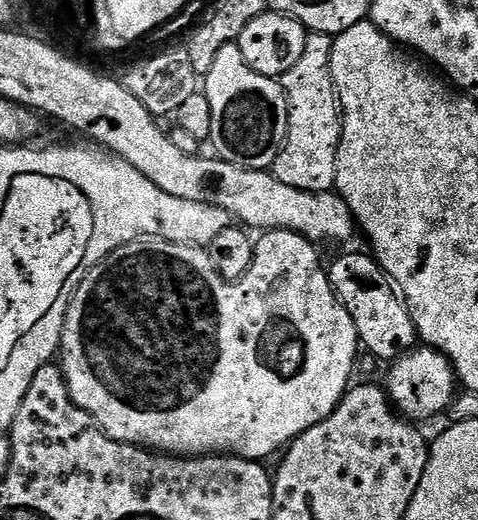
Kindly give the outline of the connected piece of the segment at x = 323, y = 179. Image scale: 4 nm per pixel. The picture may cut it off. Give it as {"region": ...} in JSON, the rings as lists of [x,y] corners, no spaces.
{"region":[[[309,33],[298,64],[283,76],[282,85],[288,101],[288,135],[284,149],[270,167],[270,173],[282,184],[311,194],[329,193],[336,185],[342,115],[332,79],[332,39],[331,34]]]}

